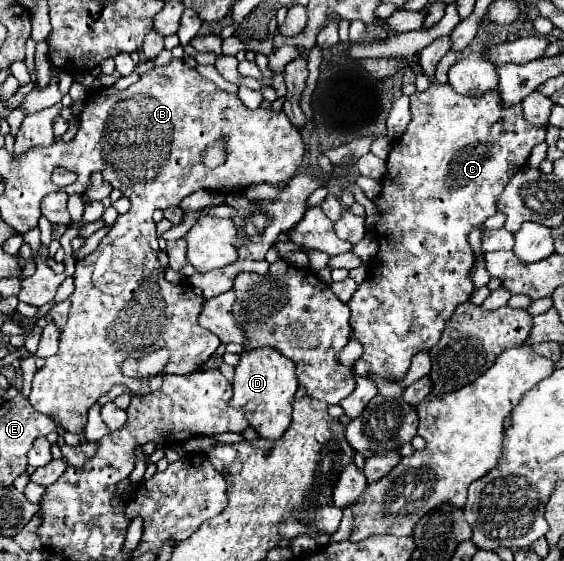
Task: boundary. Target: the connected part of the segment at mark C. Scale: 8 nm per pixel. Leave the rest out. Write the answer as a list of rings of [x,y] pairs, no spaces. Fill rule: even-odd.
[[[436,82],[428,90],[414,92],[410,96],[410,110],[412,110],[412,120],[410,120],[408,128],[406,128],[406,132],[392,144],[392,152],[388,156],[388,174],[382,178],[382,182],[384,182],[382,184],[382,194],[374,202],[378,206],[378,210],[380,210],[380,220],[376,224],[376,236],[378,236],[378,242],[380,242],[380,252],[376,254],[376,258],[370,264],[368,278],[358,286],[352,300],[348,302],[350,312],[352,312],[350,324],[354,328],[356,338],[364,346],[364,354],[356,360],[356,376],[366,378],[368,374],[374,374],[374,376],[384,378],[384,380],[394,380],[396,384],[404,382],[406,372],[410,368],[410,360],[412,360],[412,356],[416,352],[420,352],[424,348],[432,348],[434,344],[438,344],[440,334],[442,334],[442,330],[446,326],[446,320],[452,316],[456,306],[470,300],[470,294],[474,292],[474,282],[470,278],[470,268],[474,264],[474,252],[472,252],[472,248],[468,244],[468,232],[474,226],[484,224],[486,218],[496,214],[496,198],[502,194],[502,190],[508,184],[510,176],[514,172],[518,172],[528,162],[532,148],[538,142],[544,142],[544,138],[546,138],[546,128],[544,126],[536,128],[536,126],[530,126],[530,122],[524,120],[520,104],[518,106],[502,106],[502,98],[500,98],[500,92],[496,88],[490,90],[490,94],[462,96],[462,94],[456,94],[456,90],[450,84],[438,84]]]

